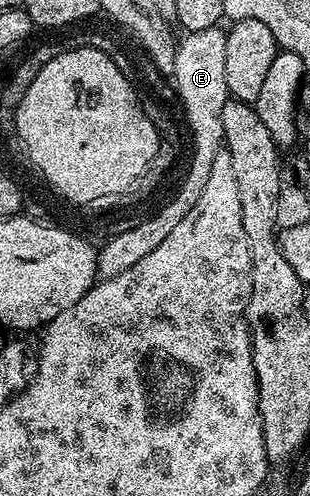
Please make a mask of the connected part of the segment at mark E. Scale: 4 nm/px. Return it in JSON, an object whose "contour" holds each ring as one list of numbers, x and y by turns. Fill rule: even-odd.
{"contour":[[214,26,201,32,184,33,175,47,177,60,173,64,173,89,177,102,183,105,191,138,195,141,195,155,187,170,187,182,191,186,191,192,189,190,187,196,190,201,200,199,201,192,205,192,205,184,209,184,209,176,213,172,213,160,217,160,225,146,221,111,229,101,225,80,226,39,227,30]]}

